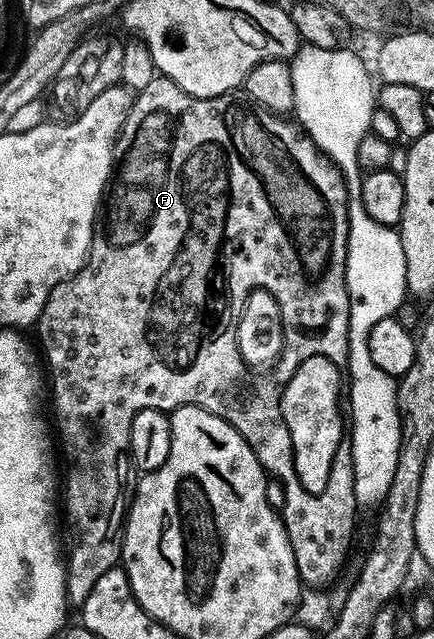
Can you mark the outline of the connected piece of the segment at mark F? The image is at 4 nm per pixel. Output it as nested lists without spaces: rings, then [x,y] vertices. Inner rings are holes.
[[[162,76],[156,77],[154,82],[145,84],[145,88],[141,91],[138,91],[138,93],[134,95],[131,104],[131,110],[127,114],[128,123],[131,123],[134,126],[135,122],[135,135],[133,135],[131,138],[132,144],[135,146],[151,146],[154,143],[161,144],[163,145],[163,150],[167,154],[167,156],[163,159],[162,156],[159,154],[139,154],[138,150],[133,148],[128,152],[127,155],[124,156],[123,163],[121,163],[120,166],[118,163],[117,175],[114,179],[113,185],[110,187],[109,190],[109,202],[111,198],[111,207],[109,207],[107,210],[107,227],[105,227],[104,230],[102,227],[102,229],[100,229],[98,233],[96,233],[95,237],[91,239],[91,249],[88,250],[87,260],[83,263],[83,266],[80,267],[79,272],[77,274],[71,275],[71,277],[68,278],[66,282],[58,282],[57,285],[53,288],[53,292],[49,292],[49,300],[45,300],[45,304],[43,305],[43,311],[40,312],[39,321],[37,323],[37,331],[39,330],[39,338],[41,341],[43,341],[44,351],[42,350],[42,353],[45,355],[46,365],[49,367],[49,370],[49,365],[51,365],[52,370],[52,374],[51,370],[49,374],[49,390],[52,390],[52,392],[55,393],[55,414],[57,417],[59,417],[59,430],[57,426],[57,434],[58,437],[61,439],[62,453],[64,450],[64,452],[67,453],[68,460],[71,461],[71,467],[69,467],[67,470],[67,478],[65,474],[65,494],[67,490],[67,518],[69,521],[71,521],[72,532],[75,533],[75,547],[72,548],[71,558],[69,554],[69,561],[66,563],[67,597],[72,607],[82,607],[84,600],[86,600],[89,596],[89,592],[93,592],[93,584],[97,584],[97,580],[101,580],[101,576],[105,576],[105,572],[116,569],[116,567],[118,567],[121,562],[121,555],[123,552],[123,529],[125,526],[125,511],[128,509],[129,506],[128,495],[123,495],[123,489],[125,489],[127,486],[129,428],[133,424],[133,416],[137,416],[137,412],[141,412],[142,410],[161,410],[164,412],[170,412],[177,409],[179,406],[183,406],[183,382],[179,382],[179,386],[175,386],[175,373],[167,370],[167,367],[163,367],[160,366],[160,364],[157,364],[157,360],[153,358],[153,354],[151,354],[151,350],[147,348],[147,344],[145,344],[145,342],[173,342],[173,338],[171,338],[171,336],[175,336],[175,334],[177,334],[177,330],[179,330],[179,328],[183,328],[183,322],[185,322],[185,316],[187,316],[187,314],[193,314],[193,316],[195,316],[195,332],[193,332],[193,326],[189,326],[189,332],[187,332],[187,340],[189,340],[189,336],[197,336],[197,340],[199,342],[221,342],[221,340],[225,342],[225,334],[221,334],[221,332],[217,330],[217,328],[219,328],[219,324],[223,322],[223,318],[221,318],[221,316],[217,314],[217,308],[221,308],[221,310],[223,310],[223,304],[215,304],[215,290],[223,290],[223,286],[219,286],[219,284],[222,282],[231,282],[236,284],[242,281],[244,283],[253,284],[257,288],[265,288],[265,292],[273,292],[273,300],[277,300],[279,302],[279,311],[281,312],[281,320],[283,321],[283,353],[279,355],[277,361],[274,363],[275,367],[277,367],[278,370],[291,370],[293,372],[293,368],[298,368],[298,366],[301,365],[303,361],[309,359],[307,354],[303,354],[303,350],[299,350],[299,340],[314,340],[315,350],[319,350],[317,356],[327,357],[328,360],[332,360],[332,358],[339,358],[336,365],[340,368],[346,367],[347,365],[347,337],[349,336],[349,324],[351,323],[351,321],[349,320],[349,296],[347,295],[347,233],[349,232],[349,228],[351,227],[351,225],[349,225],[347,222],[347,184],[343,180],[343,173],[339,171],[339,167],[331,161],[331,157],[329,157],[329,155],[323,153],[323,151],[320,150],[317,143],[315,143],[314,140],[309,137],[309,135],[307,135],[307,131],[296,125],[294,121],[291,121],[291,123],[286,122],[287,120],[288,119],[286,117],[276,114],[274,110],[264,106],[263,103],[254,102],[253,99],[247,97],[246,93],[232,92],[229,94],[222,94],[221,96],[217,96],[216,98],[198,98],[197,96],[193,96],[189,92],[185,92],[180,86],[178,86],[178,84],[174,82],[173,79],[165,78]],[[279,197],[283,197],[283,210],[285,213],[287,213],[287,215],[283,215],[282,212],[279,211],[277,207],[275,207],[274,201]],[[283,225],[289,230],[290,234],[293,236],[295,245],[289,238],[286,230],[283,228]],[[297,252],[304,255],[304,258],[308,260],[310,272],[316,272],[316,270],[321,270],[327,273],[325,301],[331,305],[331,308],[325,307],[322,295],[320,293],[312,293],[307,290],[306,287],[301,286],[301,284],[304,284],[304,281],[301,281],[301,276],[299,276],[299,272],[297,272],[297,262],[295,262],[295,254]],[[197,310],[201,310],[203,318],[197,318]]]

